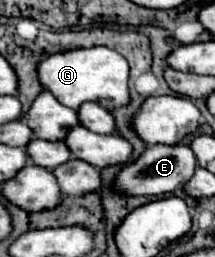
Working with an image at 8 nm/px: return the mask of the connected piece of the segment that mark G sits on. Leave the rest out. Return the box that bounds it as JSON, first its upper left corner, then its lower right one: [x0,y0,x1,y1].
[40,46,130,110]

